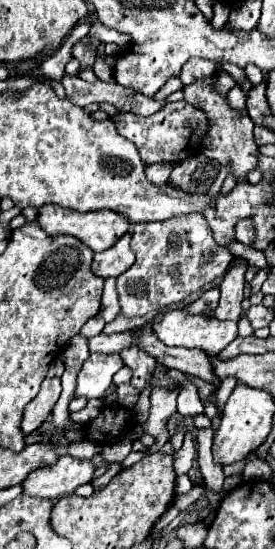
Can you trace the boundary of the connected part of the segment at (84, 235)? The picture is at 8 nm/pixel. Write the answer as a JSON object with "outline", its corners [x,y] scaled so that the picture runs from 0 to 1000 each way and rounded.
{"outline":[[[160,373],[153,381],[138,381],[138,399],[131,406],[175,424],[175,428],[262,428],[284,432],[313,450],[327,450],[335,457],[371,457],[393,454],[400,446],[415,446],[451,424],[465,424],[465,410],[473,403],[436,392],[415,388],[400,381],[371,381],[371,384],[320,384],[320,388],[291,388],[291,384],[262,384],[218,373]]]}

